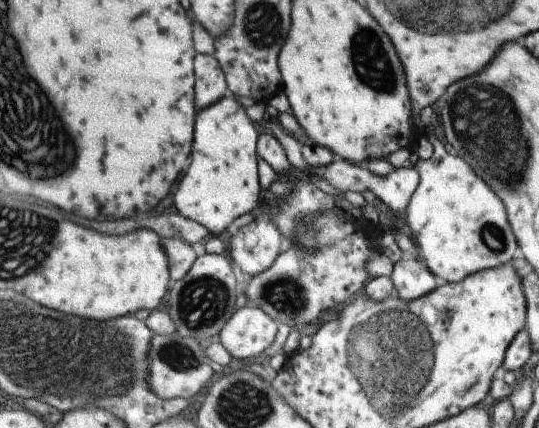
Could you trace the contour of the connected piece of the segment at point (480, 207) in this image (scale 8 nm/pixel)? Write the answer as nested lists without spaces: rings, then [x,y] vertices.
[[[433,135],[427,139],[435,150],[429,160],[421,160],[415,167],[420,173],[420,184],[404,213],[406,223],[403,224],[409,231],[407,235],[413,231],[417,236],[417,241],[412,242],[418,257],[437,277],[451,283],[509,264],[520,245],[505,203],[464,157],[451,155],[445,143]]]

